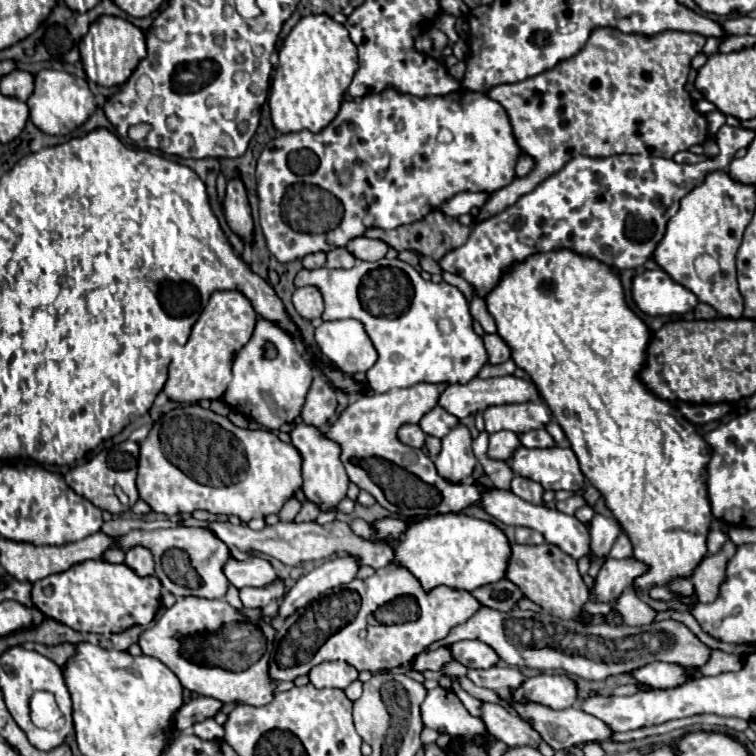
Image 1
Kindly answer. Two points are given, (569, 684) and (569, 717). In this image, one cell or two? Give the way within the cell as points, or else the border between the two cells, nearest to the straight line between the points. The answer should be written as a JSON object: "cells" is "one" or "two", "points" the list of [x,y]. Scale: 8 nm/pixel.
{"cells":"two","points":[[515,689],[514,700],[517,700],[518,702],[532,701],[558,710],[563,710],[564,708],[571,708],[576,705]]}

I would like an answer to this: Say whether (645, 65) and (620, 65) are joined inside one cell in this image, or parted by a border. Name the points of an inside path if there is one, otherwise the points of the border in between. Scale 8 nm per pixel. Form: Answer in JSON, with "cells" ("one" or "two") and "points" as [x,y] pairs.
{"cells":"one","points":[[625,61]]}

